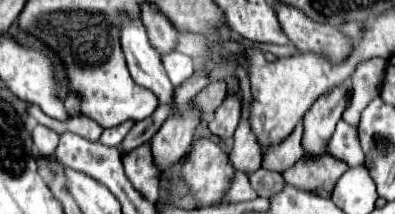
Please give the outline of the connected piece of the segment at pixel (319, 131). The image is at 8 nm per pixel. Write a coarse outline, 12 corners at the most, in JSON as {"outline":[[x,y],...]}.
{"outline":[[350,86],[320,96],[304,116],[302,144],[308,156],[326,142],[346,110]]}

